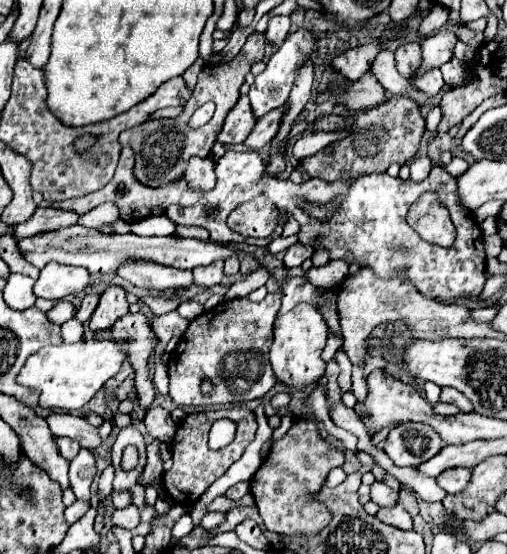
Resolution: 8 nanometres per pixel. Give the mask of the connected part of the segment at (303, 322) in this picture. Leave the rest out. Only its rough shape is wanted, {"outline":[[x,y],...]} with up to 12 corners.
{"outline":[[312,305],[274,321],[278,383],[318,385],[328,325]]}

